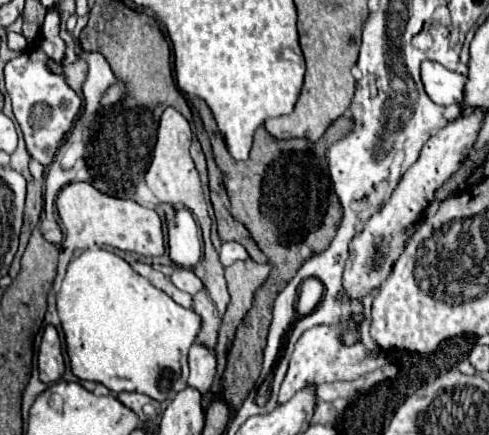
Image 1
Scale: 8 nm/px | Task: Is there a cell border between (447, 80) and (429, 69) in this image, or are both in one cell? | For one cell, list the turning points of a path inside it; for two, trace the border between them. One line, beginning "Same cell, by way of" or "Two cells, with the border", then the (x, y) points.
Same cell, by way of (438, 74)

